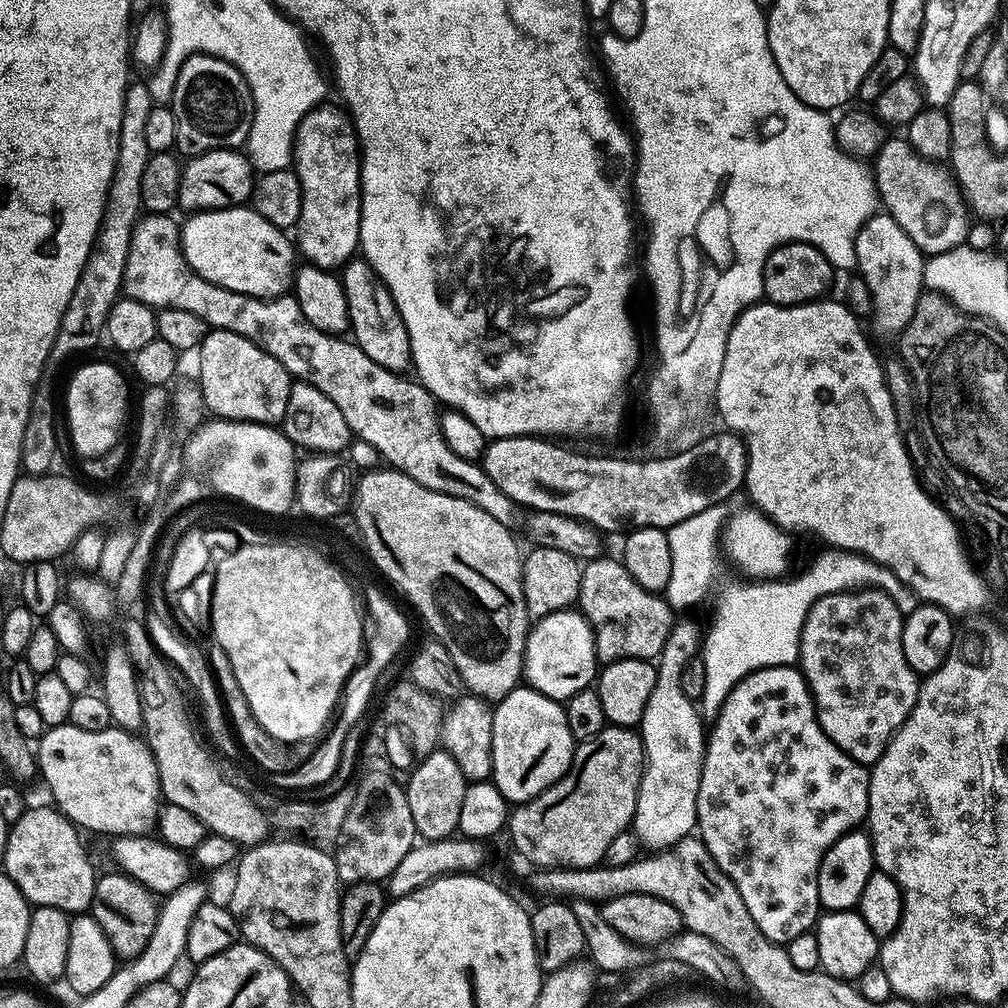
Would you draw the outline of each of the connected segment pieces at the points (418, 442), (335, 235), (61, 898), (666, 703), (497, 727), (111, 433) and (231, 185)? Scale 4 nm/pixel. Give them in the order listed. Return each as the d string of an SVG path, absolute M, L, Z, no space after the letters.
M144 214L136 221L124 271L122 292L127 299L148 304L157 310L162 308L190 310L190 314L198 314L198 318L206 321L209 329L221 328L234 334L242 334L242 338L250 338L250 342L266 350L266 354L278 358L278 362L282 362L284 369L297 381L322 390L322 394L326 394L326 398L330 398L330 402L334 402L334 406L342 410L342 418L346 418L353 437L370 442L370 446L374 446L380 457L397 472L405 472L410 478L414 478L414 482L430 490L462 498L486 510L486 514L498 518L498 522L506 525L513 523L512 515L518 512L517 505L513 504L510 498L506 498L506 494L496 489L494 482L490 482L490 478L479 463L458 458L458 454L454 454L454 450L446 446L446 438L440 432L440 416L438 411L436 412L438 401L424 389L423 384L419 382L411 384L407 380L409 378L407 375L378 366L378 362L366 358L366 354L362 354L362 350L351 339L340 334L323 332L318 330L318 326L310 326L310 322L306 322L306 314L302 314L298 306L295 295L285 294L271 298L247 296L206 282L206 278L198 275L190 266L190 262L186 262L184 252L180 248L181 225L175 224L172 218L168 214Z
M321 102L308 111L302 118L302 122L296 127L296 135L292 138L292 163L298 182L302 188L302 210L300 217L294 229L294 240L298 245L298 252L301 257L304 256L309 265L314 268L326 268L329 270L343 269L349 260L357 255L360 246L360 141L356 138L356 128L352 124L352 117L339 103L328 104Z
M25 807L22 818L11 824L8 830L8 841L2 850L4 856L3 875L10 877L20 888L20 893L32 906L54 906L69 914L84 914L91 909L98 872L92 869L92 860L80 841L81 829L73 824L59 808Z
M690 621L673 623L656 665L654 691L638 725L644 744L644 777L638 790L631 831L645 849L669 848L696 828L698 782L702 778L706 724L697 705L682 694L682 670L697 659L702 648L702 628Z
M517 686L514 691L495 705L492 714L492 775L491 783L513 805L525 804L542 794L554 782L561 780L572 765L574 741L570 726L566 726L564 704L552 700L527 686Z
M84 364L68 384L68 432L80 458L106 454L121 439L120 427L128 412L124 376L112 364Z
M219 148L213 152L203 152L183 165L180 188L177 190L178 204L188 214L244 206L251 201L253 183L254 169L243 151Z

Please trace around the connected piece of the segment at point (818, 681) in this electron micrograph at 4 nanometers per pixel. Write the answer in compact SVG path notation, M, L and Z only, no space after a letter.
M863 586L818 598L802 626L798 667L816 703L818 722L847 756L865 766L875 764L881 757L892 736L906 722L920 693L918 674L906 662L906 654L902 654L904 617L887 593L879 587Z

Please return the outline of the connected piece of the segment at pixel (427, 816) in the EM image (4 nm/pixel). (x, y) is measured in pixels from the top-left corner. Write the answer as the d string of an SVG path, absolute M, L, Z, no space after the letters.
M443 750L432 752L423 757L420 764L406 780L406 791L410 802L410 814L414 817L416 834L420 840L444 840L459 829L458 814L462 814L462 798L466 798L466 790L470 781L464 777L462 770Z

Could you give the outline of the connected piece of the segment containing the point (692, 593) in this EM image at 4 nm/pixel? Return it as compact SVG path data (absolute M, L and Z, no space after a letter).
M715 504L702 514L694 514L694 518L686 518L686 522L678 522L673 528L667 529L670 542L670 582L663 590L663 597L673 609L688 608L696 600L696 588L704 588L712 576L714 564L714 546L718 544L722 527L726 522L724 504Z

